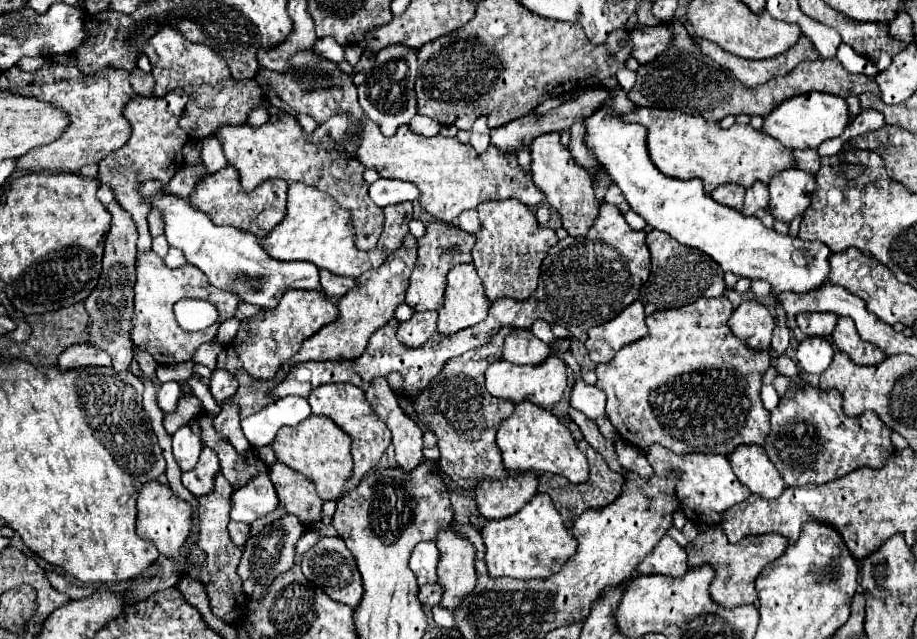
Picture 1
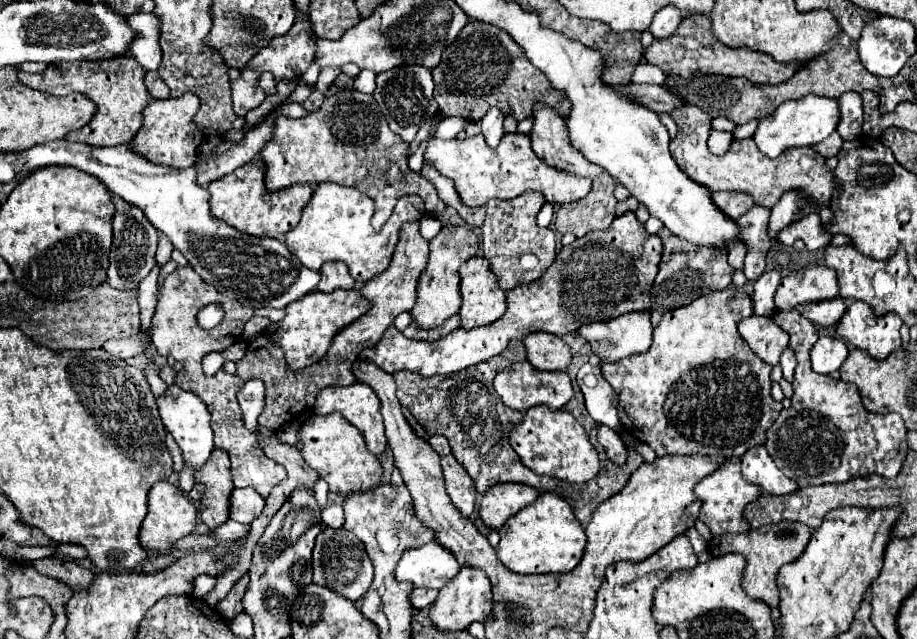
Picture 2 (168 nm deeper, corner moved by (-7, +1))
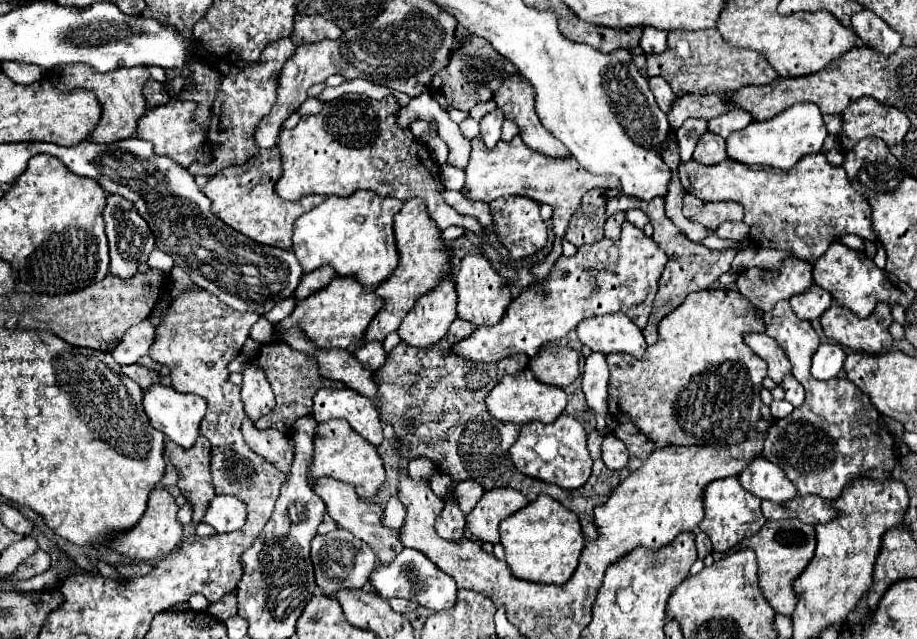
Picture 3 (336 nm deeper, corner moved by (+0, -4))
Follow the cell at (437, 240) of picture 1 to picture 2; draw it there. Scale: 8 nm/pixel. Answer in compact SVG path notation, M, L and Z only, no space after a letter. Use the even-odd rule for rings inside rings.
M443 226L441 232L429 242L429 262L423 270L417 286L417 302L411 310L413 320L421 328L433 328L437 324L443 324L449 316L457 314L457 308L461 306L461 294L459 294L459 266L473 258L479 252L479 240L473 234L471 228L461 226Z

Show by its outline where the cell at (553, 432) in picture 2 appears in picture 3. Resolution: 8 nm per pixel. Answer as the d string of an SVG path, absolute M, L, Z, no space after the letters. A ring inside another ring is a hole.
M560 415L554 423L528 423L520 429L518 441L510 447L514 467L528 477L554 483L564 489L582 487L592 471L592 459L586 449L586 431L582 423L570 415Z

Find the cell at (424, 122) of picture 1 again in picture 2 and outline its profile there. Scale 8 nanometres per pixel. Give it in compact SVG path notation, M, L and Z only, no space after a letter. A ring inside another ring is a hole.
M449 116L449 118L445 118L445 120L439 122L435 136L441 138L441 140L451 140L451 138L457 138L457 134L459 134L461 130L465 130L465 126L467 126L467 120Z

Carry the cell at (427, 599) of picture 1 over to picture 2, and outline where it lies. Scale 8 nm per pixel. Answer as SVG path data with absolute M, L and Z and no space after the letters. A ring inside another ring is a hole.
M415 588L411 592L411 602L413 602L413 608L421 610L421 608L427 608L435 602L437 598L437 590L425 590L425 588Z

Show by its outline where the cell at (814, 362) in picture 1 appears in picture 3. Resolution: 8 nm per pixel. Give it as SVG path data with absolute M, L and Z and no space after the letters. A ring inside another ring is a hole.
M824 343L812 359L812 375L816 379L834 379L844 367L846 353L838 343Z

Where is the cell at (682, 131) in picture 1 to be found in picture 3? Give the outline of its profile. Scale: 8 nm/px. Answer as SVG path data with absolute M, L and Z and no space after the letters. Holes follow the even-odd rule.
M822 153L802 157L802 161L790 171L748 167L730 159L706 167L692 159L680 165L678 175L686 193L692 193L702 201L732 199L740 203L744 207L744 223L750 227L750 243L754 247L792 251L796 257L814 263L834 239L848 233L878 243L872 229L868 197L856 191L850 185L846 171L830 165Z

